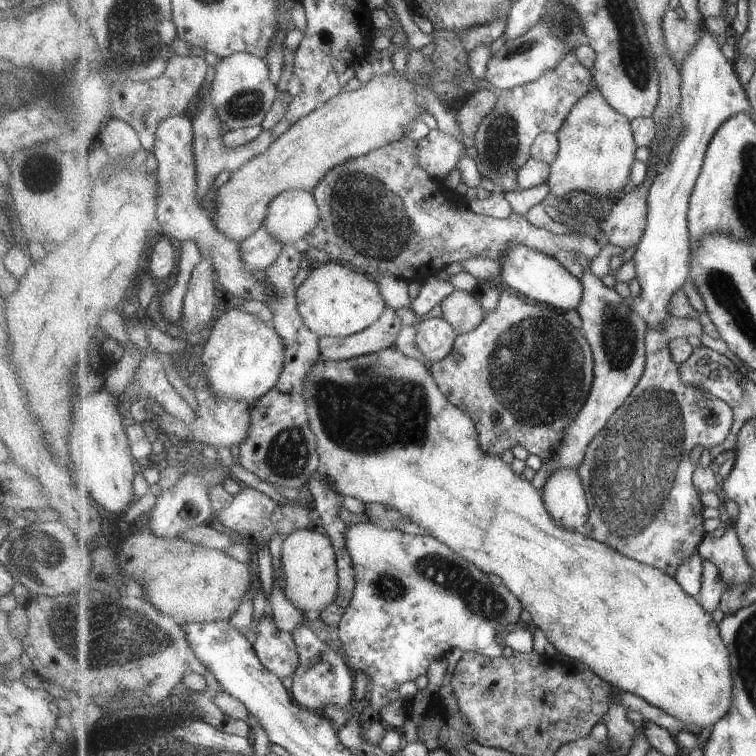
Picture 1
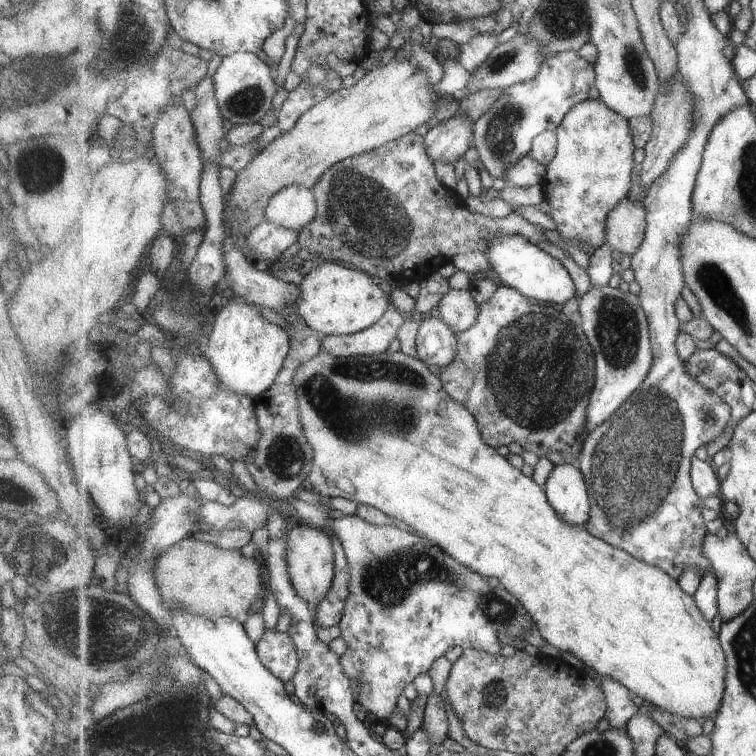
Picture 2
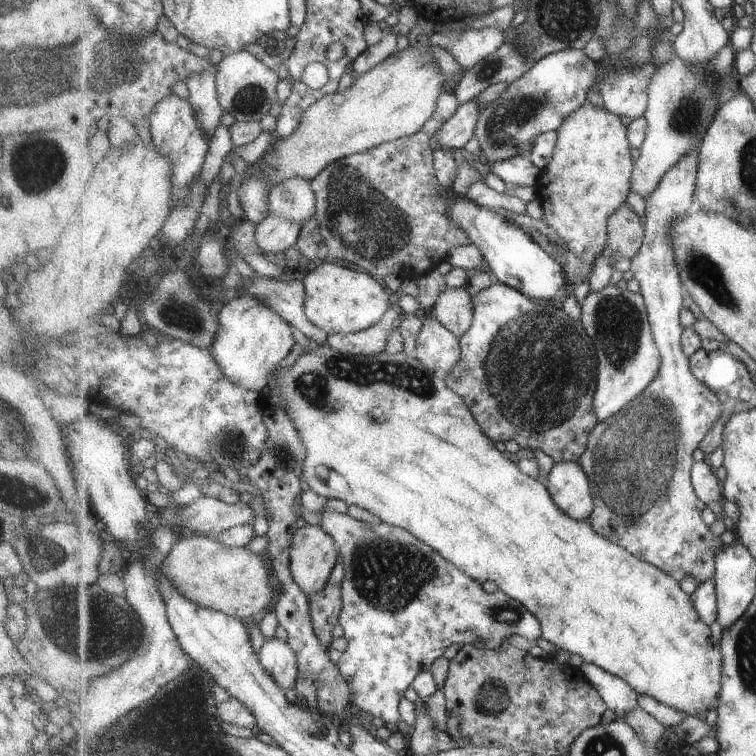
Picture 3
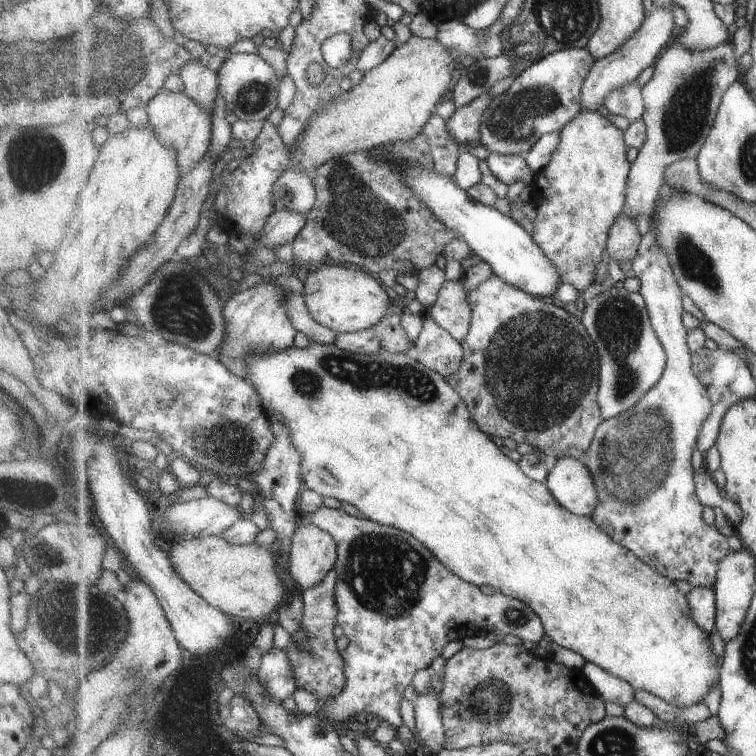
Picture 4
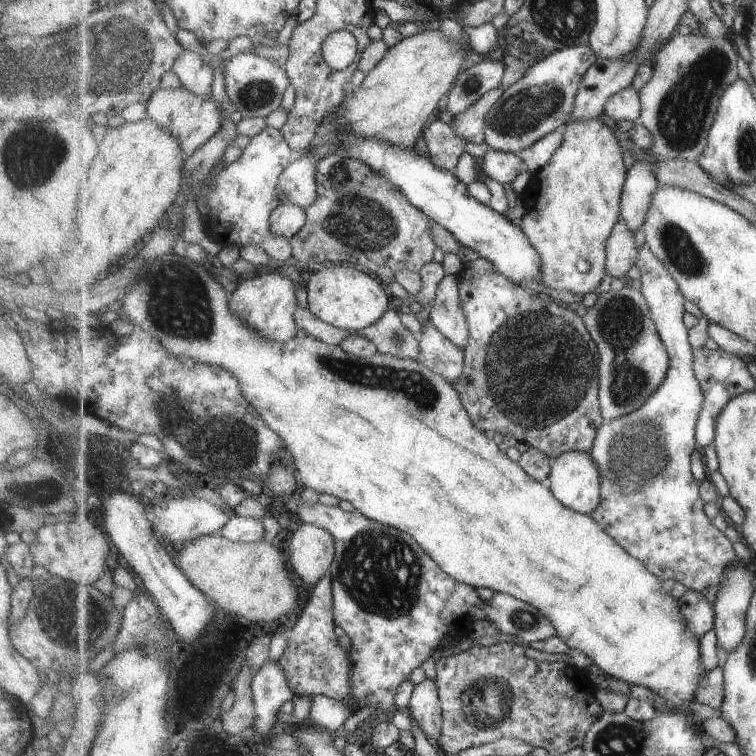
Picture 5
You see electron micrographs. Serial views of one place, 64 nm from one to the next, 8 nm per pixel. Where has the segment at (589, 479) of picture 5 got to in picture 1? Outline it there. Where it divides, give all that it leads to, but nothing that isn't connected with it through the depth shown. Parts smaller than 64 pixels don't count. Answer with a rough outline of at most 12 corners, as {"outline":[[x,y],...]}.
{"outline":[[562,467],[542,489],[546,508],[563,527],[590,520],[585,480]]}

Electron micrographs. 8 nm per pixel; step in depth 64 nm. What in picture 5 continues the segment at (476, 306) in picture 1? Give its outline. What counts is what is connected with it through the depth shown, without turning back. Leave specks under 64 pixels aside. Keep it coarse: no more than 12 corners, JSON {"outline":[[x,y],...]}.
{"outline":[[446,275],[425,315],[464,349],[470,328],[459,290]]}

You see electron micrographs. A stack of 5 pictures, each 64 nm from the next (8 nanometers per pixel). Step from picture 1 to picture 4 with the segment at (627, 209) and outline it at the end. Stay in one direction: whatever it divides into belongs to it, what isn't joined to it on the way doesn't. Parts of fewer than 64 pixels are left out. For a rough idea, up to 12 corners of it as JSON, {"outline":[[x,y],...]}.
{"outline":[[624,212],[611,226],[607,256],[619,264],[637,256],[641,236]]}

